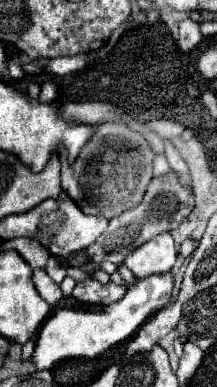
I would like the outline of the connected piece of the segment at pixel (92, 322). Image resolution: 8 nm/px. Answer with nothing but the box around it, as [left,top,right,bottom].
[31,274,173,370]

